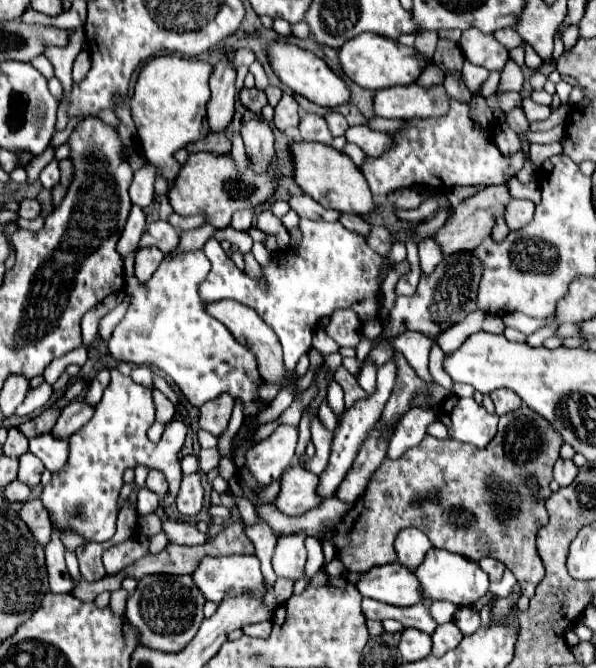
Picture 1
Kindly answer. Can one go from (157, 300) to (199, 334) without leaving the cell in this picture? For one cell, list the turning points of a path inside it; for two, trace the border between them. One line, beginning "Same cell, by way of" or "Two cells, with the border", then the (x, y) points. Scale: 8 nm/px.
Same cell, by way of (173, 318)

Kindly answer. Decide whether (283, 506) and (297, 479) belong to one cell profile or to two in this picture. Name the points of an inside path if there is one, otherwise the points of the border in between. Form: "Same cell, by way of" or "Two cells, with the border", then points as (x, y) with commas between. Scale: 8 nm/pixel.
Same cell, by way of (290, 482)

